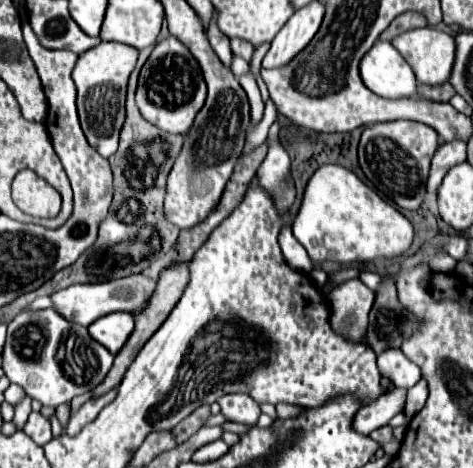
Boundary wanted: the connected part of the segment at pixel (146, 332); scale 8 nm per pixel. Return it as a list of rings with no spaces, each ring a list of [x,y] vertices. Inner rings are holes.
[[[182,263],[180,267],[178,265],[172,265],[172,267],[168,267],[168,269],[164,269],[162,271],[162,275],[160,275],[160,281],[158,281],[158,287],[156,287],[156,291],[154,291],[154,295],[152,295],[152,299],[150,299],[150,303],[148,303],[148,307],[140,313],[140,315],[136,315],[136,329],[132,331],[132,335],[130,335],[130,339],[124,343],[124,347],[122,347],[122,351],[118,351],[118,355],[116,355],[116,359],[114,359],[114,365],[112,365],[112,369],[108,371],[108,375],[106,375],[106,379],[94,389],[94,397],[98,397],[98,395],[104,395],[104,393],[108,393],[110,389],[114,389],[114,387],[118,387],[120,385],[120,381],[122,381],[122,377],[124,377],[124,373],[126,373],[126,369],[130,367],[130,363],[134,361],[134,357],[138,355],[138,351],[144,347],[144,343],[160,329],[160,325],[166,321],[166,317],[170,315],[170,311],[174,309],[174,305],[178,303],[178,299],[182,297],[182,293],[184,293],[184,289],[186,289],[186,285],[188,285],[188,263]]]

